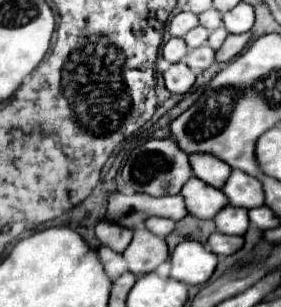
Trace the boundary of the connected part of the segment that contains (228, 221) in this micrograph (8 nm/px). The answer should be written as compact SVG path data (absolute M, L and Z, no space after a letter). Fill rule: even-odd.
M227 206L215 216L217 232L221 234L231 234L231 236L243 236L249 228L249 218L245 208L235 208Z

